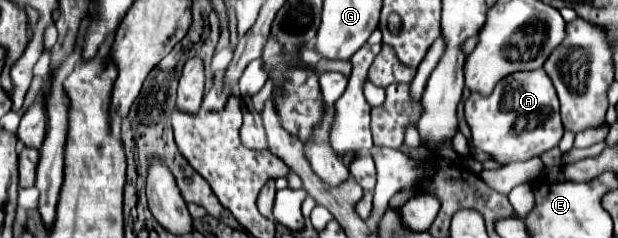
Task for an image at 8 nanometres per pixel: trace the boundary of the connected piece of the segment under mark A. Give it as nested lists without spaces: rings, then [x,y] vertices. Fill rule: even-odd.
[[[544,68],[514,72],[502,78],[488,96],[472,92],[464,102],[464,118],[470,126],[474,146],[492,154],[500,164],[540,156],[542,152],[554,148],[564,134],[556,90],[548,74],[544,74]]]

